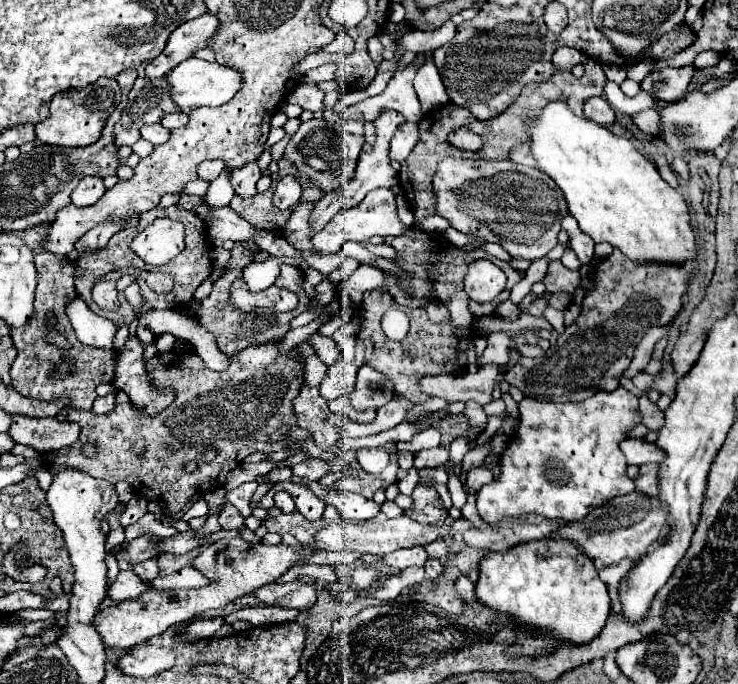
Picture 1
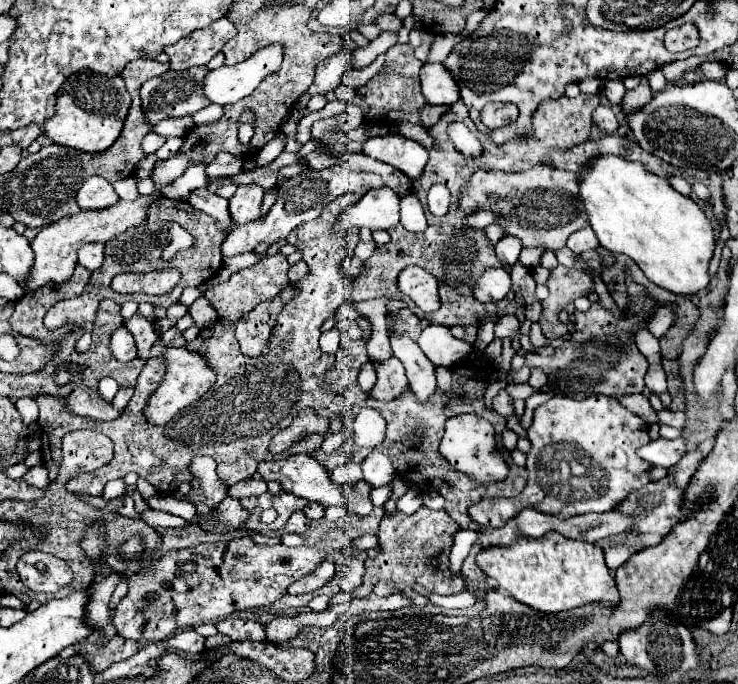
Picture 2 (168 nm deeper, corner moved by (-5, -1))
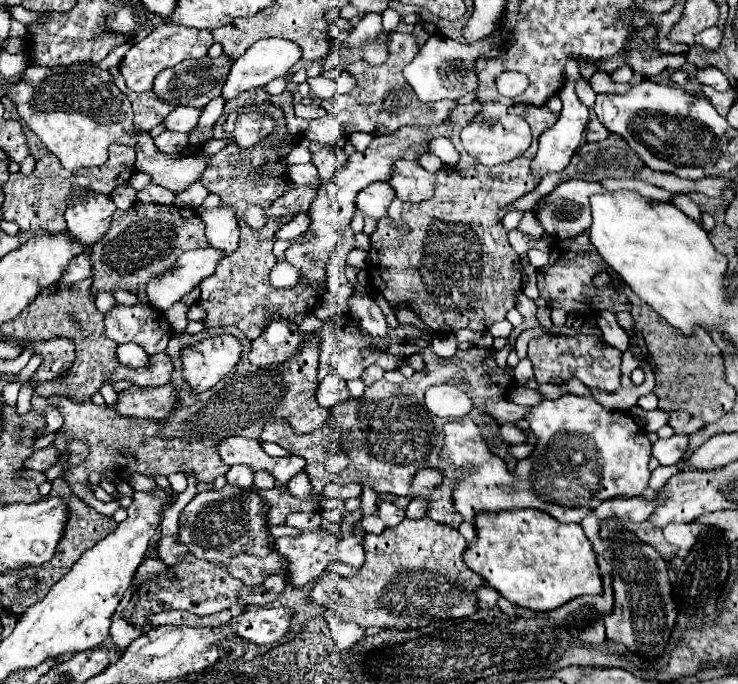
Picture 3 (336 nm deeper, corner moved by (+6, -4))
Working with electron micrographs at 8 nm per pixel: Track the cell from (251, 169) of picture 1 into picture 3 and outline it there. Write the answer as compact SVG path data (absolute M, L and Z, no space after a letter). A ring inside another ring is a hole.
M218 205L214 209L196 209L206 225L206 237L210 247L220 249L224 255L232 255L238 249L238 219L232 207Z

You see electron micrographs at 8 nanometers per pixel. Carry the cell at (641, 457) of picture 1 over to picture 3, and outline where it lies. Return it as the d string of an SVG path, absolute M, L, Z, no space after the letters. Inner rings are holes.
M672 435L670 439L658 439L652 445L652 457L660 461L660 465L676 465L688 445L688 435Z

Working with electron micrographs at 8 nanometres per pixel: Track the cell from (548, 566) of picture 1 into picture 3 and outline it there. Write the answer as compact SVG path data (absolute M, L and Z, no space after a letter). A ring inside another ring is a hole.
M512 509L500 513L480 511L474 527L476 541L462 553L464 563L514 605L552 611L574 597L600 595L602 579L596 553L578 523L560 523L538 509Z

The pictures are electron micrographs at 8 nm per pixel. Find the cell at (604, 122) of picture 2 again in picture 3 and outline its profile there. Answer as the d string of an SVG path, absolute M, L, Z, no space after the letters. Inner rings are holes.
M590 119L588 129L586 129L586 141L590 141L590 143L604 141L608 135L610 135L610 131L598 119Z

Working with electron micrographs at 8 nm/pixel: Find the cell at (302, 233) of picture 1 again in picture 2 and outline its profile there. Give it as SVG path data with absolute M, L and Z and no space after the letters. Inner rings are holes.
M347 192L339 196L331 204L323 206L319 218L301 224L287 236L287 242L303 254L303 260L309 266L309 276L305 280L299 280L297 296L281 310L273 334L269 338L267 354L261 354L257 358L243 356L239 352L239 344L233 334L233 324L229 320L217 320L211 328L203 328L199 336L193 342L189 342L187 350L199 352L215 370L217 380L205 396L177 412L173 420L169 420L165 426L155 428L153 424L147 424L142 415L149 396L161 384L165 374L166 362L161 357L151 358L146 362L127 408L119 418L111 422L67 414L63 400L39 396L37 424L41 426L41 458L45 468L49 470L49 480L55 482L59 476L57 470L61 468L63 436L79 428L97 430L109 436L115 444L115 454L109 464L97 468L95 472L79 474L65 484L69 492L87 492L91 496L101 496L103 486L109 480L123 478L127 472L137 472L143 480L153 484L159 494L173 494L183 482L189 482L191 488L195 488L195 480L187 470L193 456L211 456L217 462L217 476L225 486L251 478L257 470L257 464L261 460L267 460L269 456L267 446L271 442L271 436L287 428L295 414L307 406L325 418L343 414L343 424L350 430L354 407L347 409L349 404L343 396L331 396L323 390L323 380L331 370L331 362L335 360L335 356L325 354L319 348L319 336L321 324L327 318L331 318L335 310L339 310L351 294L353 282L343 280L341 262L347 256L349 248L353 250L359 242L359 232L347 232L347 236L331 236L331 228L339 212L355 204L359 198L361 194L357 192Z

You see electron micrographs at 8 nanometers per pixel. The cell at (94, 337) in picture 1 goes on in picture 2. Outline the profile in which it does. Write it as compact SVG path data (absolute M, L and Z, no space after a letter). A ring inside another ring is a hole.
M125 326L115 328L115 332L109 338L109 348L111 348L111 354L121 362L129 362L137 356L133 336L129 334L129 330Z

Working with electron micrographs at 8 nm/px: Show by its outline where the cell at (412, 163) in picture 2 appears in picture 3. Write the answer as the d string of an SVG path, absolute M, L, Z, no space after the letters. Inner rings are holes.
M396 163L388 183L394 187L400 201L420 203L434 197L436 179L418 163Z

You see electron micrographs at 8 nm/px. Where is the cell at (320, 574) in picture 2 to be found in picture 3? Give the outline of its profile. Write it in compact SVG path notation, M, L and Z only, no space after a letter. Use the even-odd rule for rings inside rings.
M320 527L318 531L312 531L312 533L300 533L296 537L276 539L276 549L282 549L282 555L290 561L290 571L292 571L290 585L304 587L306 583L318 579L324 573L324 569L338 559L336 543L338 543L338 535L324 529L324 527Z

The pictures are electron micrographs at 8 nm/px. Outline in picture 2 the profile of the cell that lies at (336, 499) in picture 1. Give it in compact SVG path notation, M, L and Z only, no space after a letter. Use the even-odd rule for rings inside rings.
M295 454L295 456L283 458L283 460L261 462L261 464L257 466L257 474L259 474L263 480L279 480L281 486L285 488L285 492L291 492L291 494L301 496L301 498L305 498L305 500L319 502L319 504L323 504L325 508L329 508L329 506L343 506L343 508L347 508L347 498L345 498L345 494L343 494L343 488L327 476L327 470L325 470L315 458L311 458L311 456L307 456L307 454Z

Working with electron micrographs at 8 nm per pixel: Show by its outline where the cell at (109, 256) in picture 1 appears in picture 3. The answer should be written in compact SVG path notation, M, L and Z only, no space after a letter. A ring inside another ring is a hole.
M134 203L128 211L116 211L112 217L112 227L96 247L92 247L92 295L96 291L112 289L144 289L144 283L152 275L164 275L172 265L154 265L154 251L166 263L174 263L180 253L188 249L208 247L204 235L204 221L194 209L178 209L170 205L168 209L156 209L152 203Z

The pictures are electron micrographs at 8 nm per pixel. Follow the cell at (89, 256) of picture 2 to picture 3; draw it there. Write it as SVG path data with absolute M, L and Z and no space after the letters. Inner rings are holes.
M80 253L76 255L68 267L64 269L64 275L60 277L58 283L64 283L64 285L72 285L72 283L78 283L82 279L88 279L92 275L92 269L90 269L90 257Z

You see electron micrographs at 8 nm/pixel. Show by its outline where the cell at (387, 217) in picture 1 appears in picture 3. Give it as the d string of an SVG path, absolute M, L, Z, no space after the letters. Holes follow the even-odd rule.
M372 183L364 191L358 193L358 209L364 211L364 215L370 215L374 219L386 217L388 205L394 201L394 191L388 183Z

